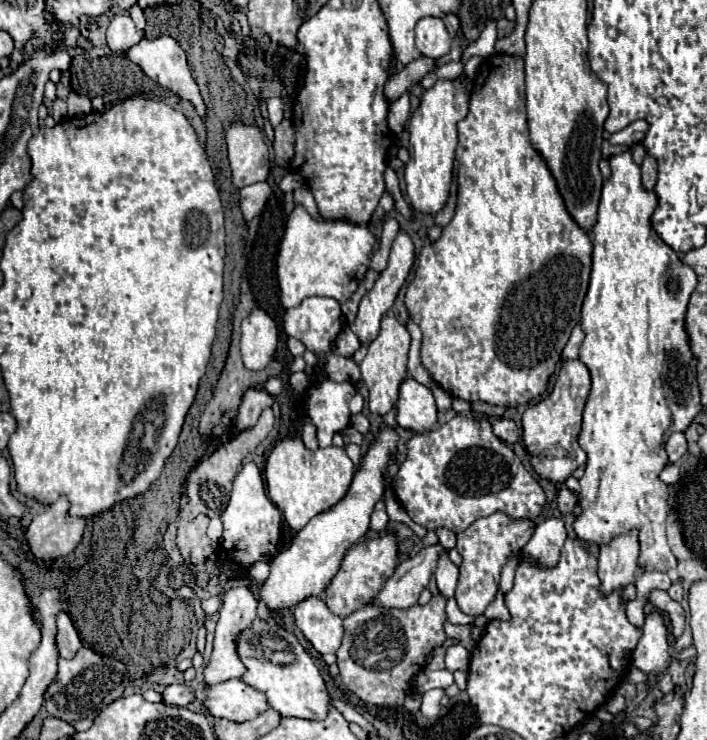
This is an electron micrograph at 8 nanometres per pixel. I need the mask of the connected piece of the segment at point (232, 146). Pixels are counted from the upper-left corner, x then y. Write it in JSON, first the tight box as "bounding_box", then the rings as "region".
{"bounding_box":[226,124,270,188],"region":[[[232,124],[226,130],[226,144],[232,182],[236,188],[264,182],[268,178],[270,156],[260,128],[256,128],[254,124]]]}

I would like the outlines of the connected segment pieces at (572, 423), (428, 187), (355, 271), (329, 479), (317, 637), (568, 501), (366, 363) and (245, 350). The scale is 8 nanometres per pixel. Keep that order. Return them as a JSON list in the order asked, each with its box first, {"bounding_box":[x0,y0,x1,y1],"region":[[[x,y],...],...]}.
[{"bounding_box":[522,360,590,484],"region":[[[570,360],[562,364],[556,376],[554,390],[536,406],[528,406],[522,416],[524,424],[524,446],[530,454],[530,464],[534,472],[554,484],[566,482],[572,472],[586,462],[586,452],[578,444],[578,434],[582,426],[582,410],[590,392],[590,372],[580,360]]]},{"bounding_box":[404,80,468,214],"region":[[[438,80],[424,92],[420,106],[410,118],[410,162],[404,168],[406,192],[414,212],[436,214],[444,208],[452,184],[454,150],[458,144],[456,124],[468,114],[468,90],[458,80]]]},{"bounding_box":[276,206,376,308],"region":[[[296,206],[288,218],[280,252],[276,258],[276,276],[282,306],[296,308],[308,296],[330,296],[344,304],[364,278],[376,238],[362,224],[352,222],[316,222],[302,206]]]},{"bounding_box":[264,430,354,532],"region":[[[290,430],[266,458],[264,478],[268,498],[280,508],[284,520],[294,532],[308,524],[308,518],[328,510],[346,492],[354,476],[354,464],[344,448],[326,446],[318,450],[308,450],[298,432]]]},{"bounding_box":[294,598,344,654],"region":[[[308,598],[300,602],[294,608],[294,618],[296,626],[318,654],[330,654],[338,650],[344,636],[342,618],[332,614],[320,598]]]},{"bounding_box":[558,484,578,514],"region":[[[562,484],[560,492],[558,492],[558,510],[562,514],[570,514],[576,504],[578,504],[578,496],[572,490],[568,490],[566,484]]]},{"bounding_box":[360,316,410,416],"region":[[[384,316],[378,338],[368,346],[368,352],[360,362],[362,382],[368,386],[368,408],[372,414],[384,416],[396,404],[400,382],[406,378],[408,348],[410,348],[410,334],[404,328],[404,324],[400,324],[396,318]]]},{"bounding_box":[242,308,278,370],"region":[[[260,308],[242,322],[242,362],[248,370],[264,370],[278,346],[278,330],[274,320]]]}]

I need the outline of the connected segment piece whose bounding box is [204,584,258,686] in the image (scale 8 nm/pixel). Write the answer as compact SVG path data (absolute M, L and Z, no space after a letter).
M244 584L240 586L232 586L224 592L224 604L220 608L220 618L216 622L216 632L214 632L214 642L212 642L212 656L204 668L204 680L206 686L214 686L232 678L242 678L246 672L246 666L240 662L238 652L236 652L236 638L240 636L240 632L248 630L252 626L252 620L256 618L256 608L258 608L258 600L252 594L250 588L246 588Z

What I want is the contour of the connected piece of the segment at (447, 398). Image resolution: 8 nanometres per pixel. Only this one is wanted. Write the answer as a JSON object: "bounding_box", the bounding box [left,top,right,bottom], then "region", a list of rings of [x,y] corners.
{"bounding_box":[432,384,452,412],"region":[[[432,384],[432,394],[436,398],[436,406],[438,406],[440,412],[446,412],[446,410],[452,408],[452,396],[448,392],[444,392],[440,386]]]}

